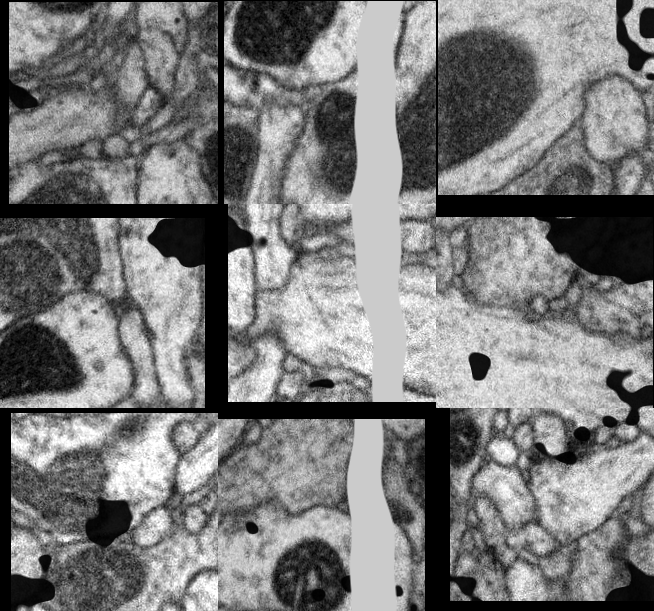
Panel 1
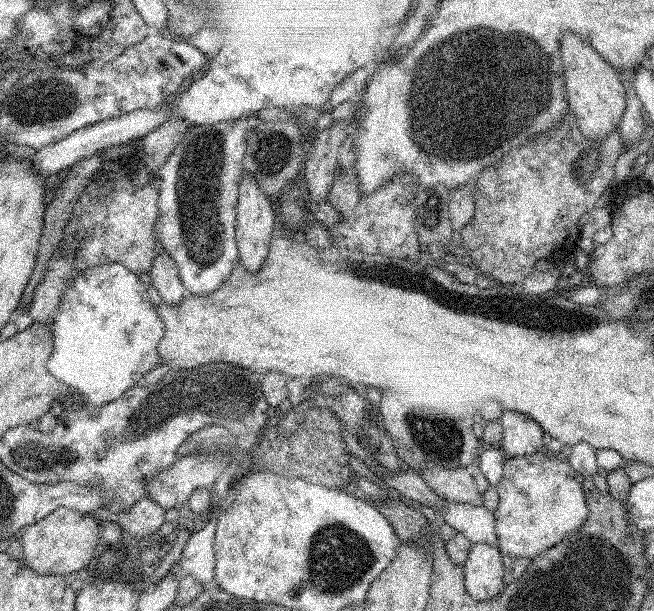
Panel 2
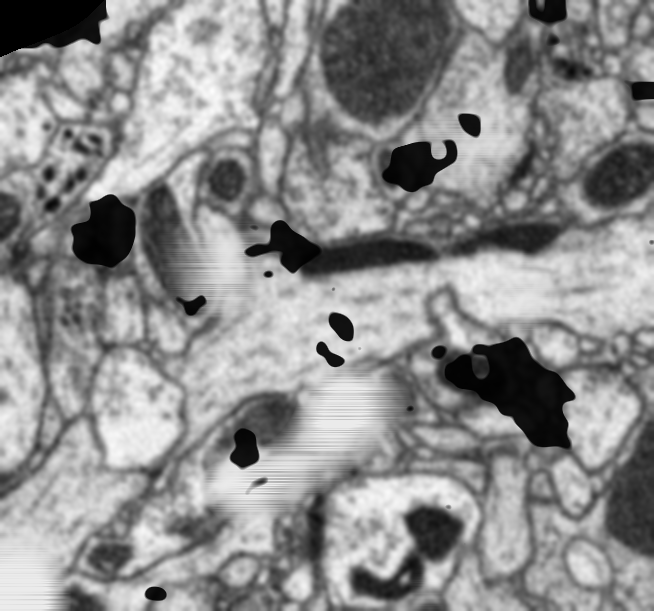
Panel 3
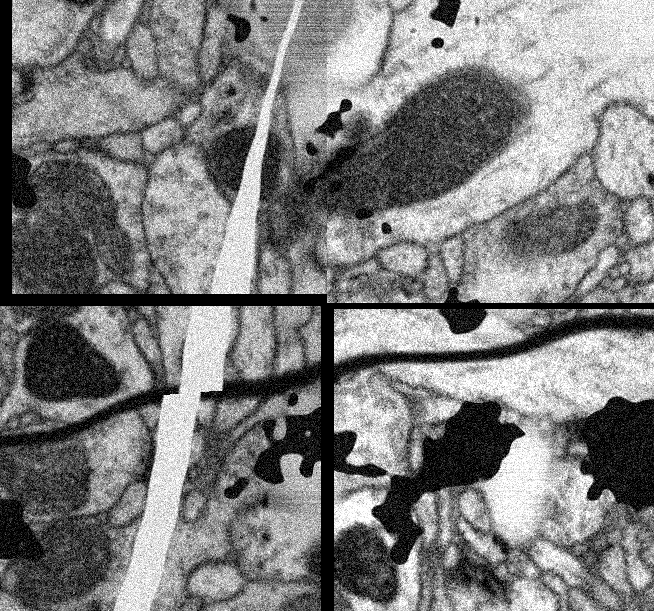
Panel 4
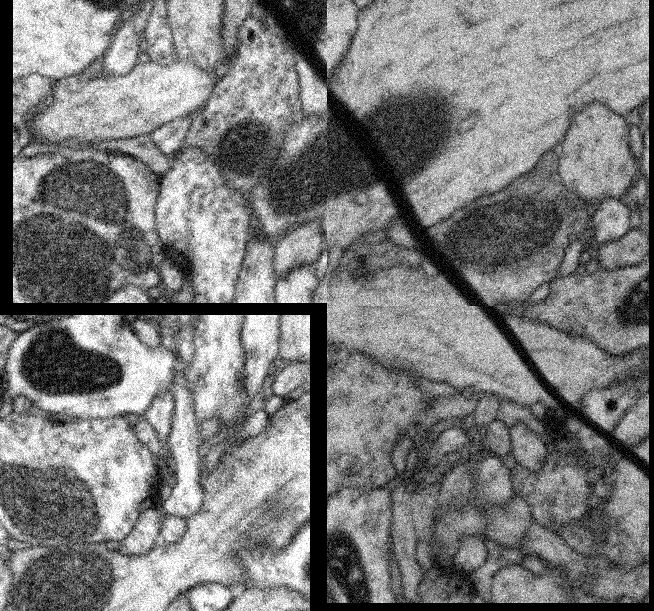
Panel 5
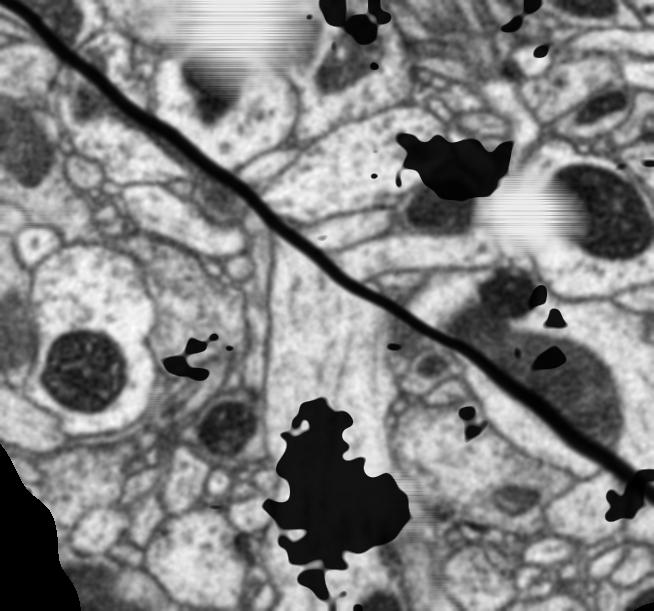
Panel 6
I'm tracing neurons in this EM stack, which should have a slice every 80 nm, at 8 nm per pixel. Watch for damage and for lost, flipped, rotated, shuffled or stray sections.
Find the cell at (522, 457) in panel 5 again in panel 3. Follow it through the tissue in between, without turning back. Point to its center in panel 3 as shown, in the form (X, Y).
(554, 344)

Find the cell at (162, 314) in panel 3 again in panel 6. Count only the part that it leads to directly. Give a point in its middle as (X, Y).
(265, 168)

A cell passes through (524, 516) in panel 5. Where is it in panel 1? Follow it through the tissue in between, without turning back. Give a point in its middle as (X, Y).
(506, 485)

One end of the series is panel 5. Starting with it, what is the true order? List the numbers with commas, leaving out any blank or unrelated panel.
5, 4, 1, 6, 2, 3

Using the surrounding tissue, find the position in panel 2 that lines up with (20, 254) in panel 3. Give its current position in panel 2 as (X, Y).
(63, 141)

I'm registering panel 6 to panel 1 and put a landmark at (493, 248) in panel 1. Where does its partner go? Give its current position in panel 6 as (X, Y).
(444, 426)

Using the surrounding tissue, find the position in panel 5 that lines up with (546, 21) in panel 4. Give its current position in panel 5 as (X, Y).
(511, 16)

